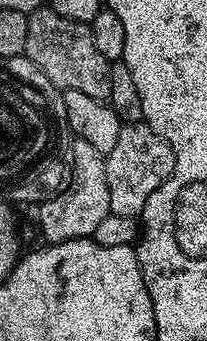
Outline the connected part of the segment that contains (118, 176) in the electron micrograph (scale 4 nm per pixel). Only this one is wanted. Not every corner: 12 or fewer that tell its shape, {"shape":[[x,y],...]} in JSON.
{"shape":[[141,120],[104,160],[111,213],[139,219],[176,153]]}

